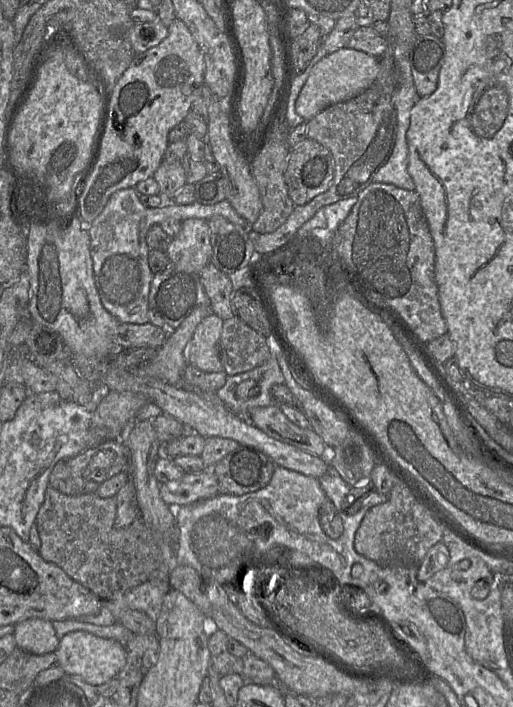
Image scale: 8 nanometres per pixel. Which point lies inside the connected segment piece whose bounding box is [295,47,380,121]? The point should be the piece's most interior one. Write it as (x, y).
(344, 74)

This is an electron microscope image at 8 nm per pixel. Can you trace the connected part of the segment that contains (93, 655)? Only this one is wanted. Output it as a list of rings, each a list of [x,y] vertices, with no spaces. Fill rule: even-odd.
[[[86,631],[66,634],[54,652],[59,665],[67,675],[74,675],[84,682],[99,686],[118,676],[127,662],[125,646],[118,641],[101,638]]]

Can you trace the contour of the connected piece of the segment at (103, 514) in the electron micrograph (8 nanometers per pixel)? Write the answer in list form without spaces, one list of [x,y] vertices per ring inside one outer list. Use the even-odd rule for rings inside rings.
[[[49,486],[35,520],[41,541],[38,553],[44,561],[60,567],[71,579],[100,599],[120,595],[146,582],[161,565],[162,553],[158,539],[141,518],[135,519],[127,528],[116,528],[115,517],[115,497],[100,498],[94,493],[68,496]]]

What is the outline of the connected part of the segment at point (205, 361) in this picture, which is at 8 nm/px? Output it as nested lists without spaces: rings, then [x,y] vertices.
[[[210,313],[199,323],[184,351],[186,365],[195,366],[203,372],[223,371],[219,354],[223,321]]]

